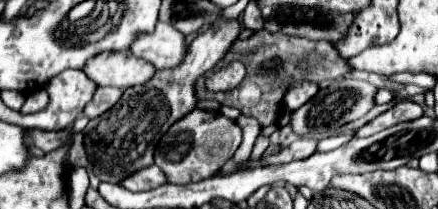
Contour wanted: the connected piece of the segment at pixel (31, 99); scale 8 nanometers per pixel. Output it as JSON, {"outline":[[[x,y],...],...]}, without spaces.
{"outline":[[[37,89],[37,91],[33,91],[33,93],[27,97],[27,101],[25,101],[23,107],[19,109],[19,113],[25,113],[25,115],[29,115],[29,113],[37,113],[37,111],[41,111],[47,103],[49,103],[47,93],[45,93],[43,89]]]}

